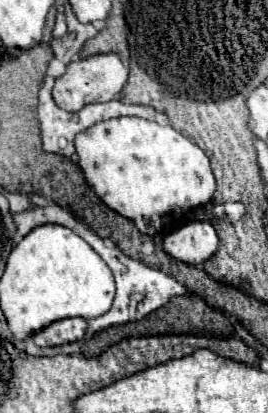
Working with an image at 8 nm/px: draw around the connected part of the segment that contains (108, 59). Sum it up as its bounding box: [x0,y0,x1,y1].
[53,53,129,113]

